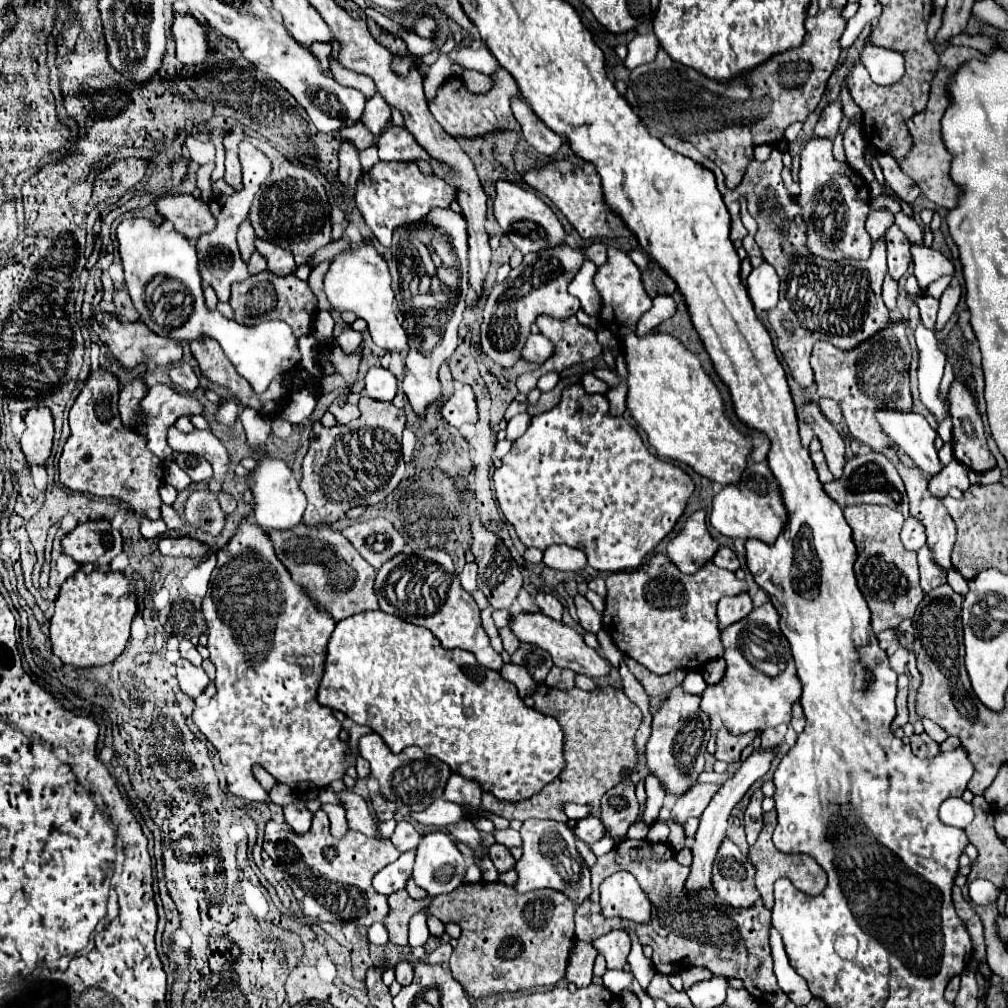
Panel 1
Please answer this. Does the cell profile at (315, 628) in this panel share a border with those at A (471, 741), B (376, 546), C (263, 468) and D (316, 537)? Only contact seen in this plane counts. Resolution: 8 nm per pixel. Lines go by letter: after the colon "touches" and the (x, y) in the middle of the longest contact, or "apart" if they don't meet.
A: touches (324, 671)
B: apart
C: touches (262, 527)
D: touches (297, 582)

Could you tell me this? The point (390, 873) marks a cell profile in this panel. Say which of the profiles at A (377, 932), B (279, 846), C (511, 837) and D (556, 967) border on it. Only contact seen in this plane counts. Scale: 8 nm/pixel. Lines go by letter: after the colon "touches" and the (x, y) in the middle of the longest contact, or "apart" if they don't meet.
A: apart
B: touches (377, 872)
C: apart
D: touches (396, 891)

